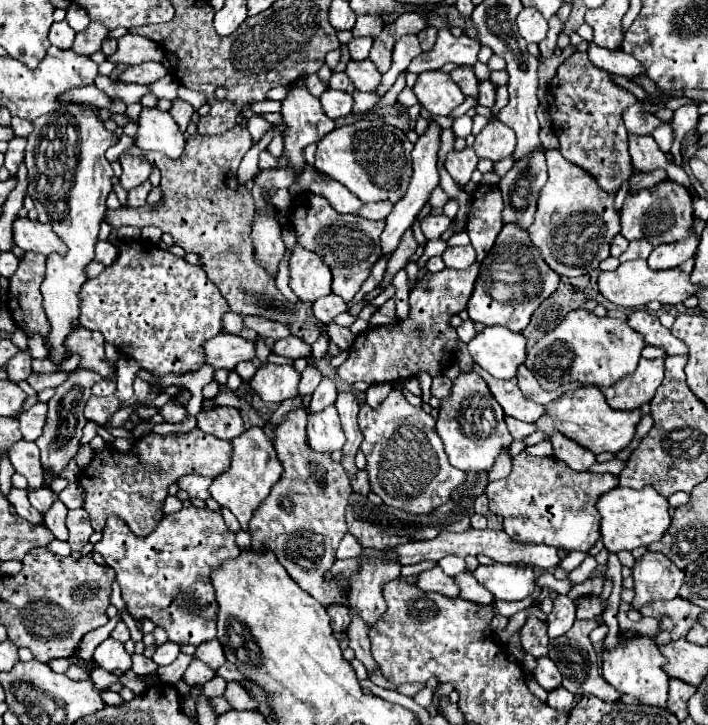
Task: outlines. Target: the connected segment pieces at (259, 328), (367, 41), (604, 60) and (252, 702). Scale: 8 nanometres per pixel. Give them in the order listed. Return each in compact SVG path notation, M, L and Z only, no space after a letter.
M243 317L243 327L257 331L259 337L271 337L275 341L289 337L287 327L281 327L281 323L273 323L269 319L261 319L261 317Z
M357 37L349 41L349 53L353 59L367 59L369 57L369 49L371 49L373 39L371 37Z
M595 43L589 45L589 59L595 67L599 69L605 69L609 73L615 73L615 75L625 75L629 79L635 79L635 77L641 77L645 75L645 67L633 57L633 55L627 55L625 51L605 51L603 47L597 47Z
M229 683L225 689L225 697L233 709L257 709L259 705L257 699L241 683Z

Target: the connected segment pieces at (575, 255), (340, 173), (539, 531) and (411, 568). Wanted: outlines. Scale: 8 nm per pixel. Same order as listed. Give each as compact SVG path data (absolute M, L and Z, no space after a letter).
M557 149L545 151L545 157L549 179L541 189L535 221L529 227L529 237L541 251L543 261L555 273L561 277L581 277L593 269L599 269L599 263L609 257L613 237L621 231L615 195L601 191L589 173L569 163Z
M355 121L351 125L333 129L317 143L315 167L325 175L343 183L363 203L391 201L393 205L401 199L409 187L413 143L401 129L395 129L377 121Z
M521 451L513 457L509 477L487 485L487 497L489 509L503 519L503 529L511 539L587 553L601 537L597 499L617 485L619 479L611 473L577 473L555 457L533 457Z
M421 561L421 563L417 563L417 565L405 565L405 567L401 569L401 575L403 575L403 577L419 575L419 573L423 573L423 571L427 571L427 569L435 567L435 565L437 565L435 561Z

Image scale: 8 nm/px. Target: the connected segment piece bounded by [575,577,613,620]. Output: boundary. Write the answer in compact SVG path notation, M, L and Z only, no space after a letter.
M604 577L604 586L602 593L595 598L595 602L590 602L590 596L584 596L575 600L576 604L576 617L579 619L592 619L596 620L597 617L603 613L602 602L610 596L612 592L612 581Z

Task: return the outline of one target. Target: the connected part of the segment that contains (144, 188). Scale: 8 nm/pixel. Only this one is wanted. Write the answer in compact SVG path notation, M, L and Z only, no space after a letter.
M145 181L139 187L135 187L133 191L129 191L129 197L127 197L127 205L125 207L141 207L141 205L145 205L145 199L147 199L149 191L151 191L151 183L149 181Z

